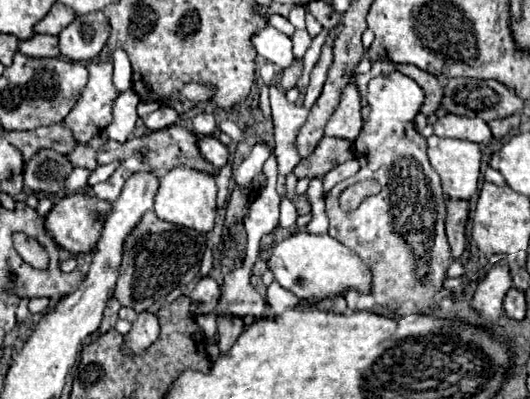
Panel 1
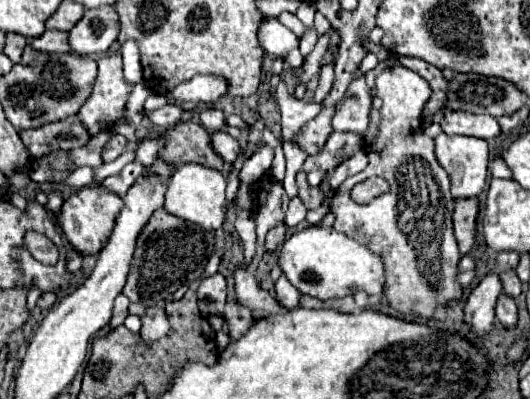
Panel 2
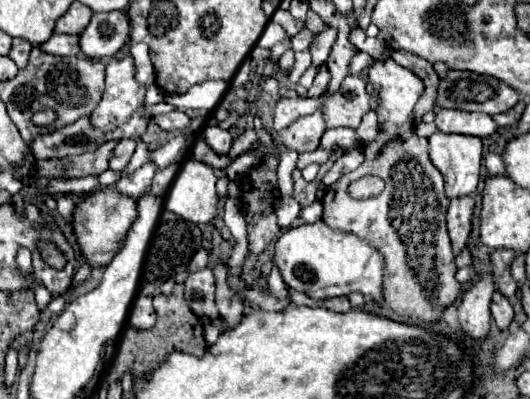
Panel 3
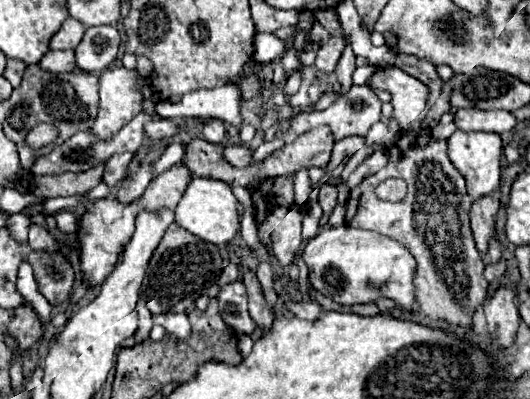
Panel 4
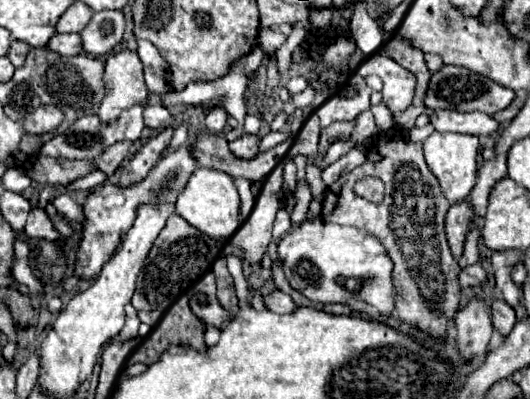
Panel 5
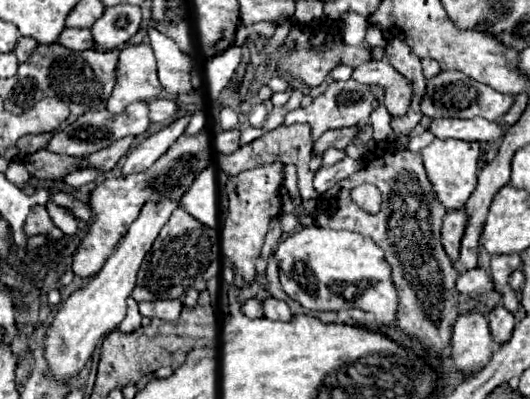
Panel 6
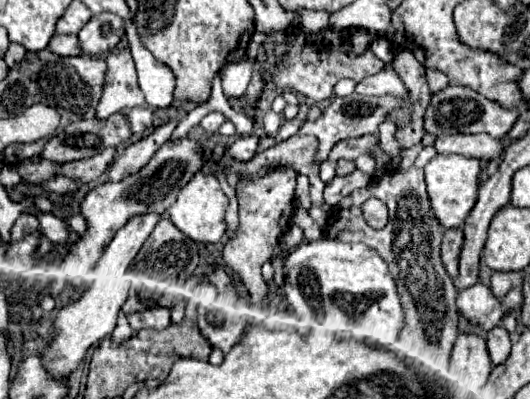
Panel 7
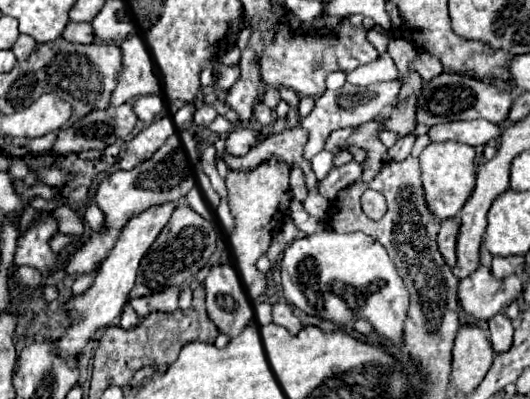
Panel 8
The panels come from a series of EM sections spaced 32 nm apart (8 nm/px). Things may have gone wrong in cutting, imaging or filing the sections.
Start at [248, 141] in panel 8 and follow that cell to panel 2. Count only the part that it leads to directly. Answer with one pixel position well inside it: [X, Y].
[228, 148]

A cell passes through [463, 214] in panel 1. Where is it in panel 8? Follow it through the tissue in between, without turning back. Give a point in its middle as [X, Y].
[448, 238]

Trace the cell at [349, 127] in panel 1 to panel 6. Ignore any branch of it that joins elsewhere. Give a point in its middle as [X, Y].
[345, 104]

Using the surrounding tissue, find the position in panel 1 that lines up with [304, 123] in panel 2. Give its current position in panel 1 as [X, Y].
[296, 127]

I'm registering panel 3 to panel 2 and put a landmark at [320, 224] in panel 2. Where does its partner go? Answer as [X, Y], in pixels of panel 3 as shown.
[314, 221]

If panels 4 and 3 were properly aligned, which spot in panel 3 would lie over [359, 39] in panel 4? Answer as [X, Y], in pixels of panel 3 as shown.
[355, 29]

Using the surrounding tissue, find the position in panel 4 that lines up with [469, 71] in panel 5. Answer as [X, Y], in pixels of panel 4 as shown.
[488, 70]

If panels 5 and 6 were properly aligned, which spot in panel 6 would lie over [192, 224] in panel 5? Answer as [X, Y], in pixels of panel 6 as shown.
[196, 217]

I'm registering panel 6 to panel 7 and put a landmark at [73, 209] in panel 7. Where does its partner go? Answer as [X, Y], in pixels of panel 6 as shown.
[85, 202]

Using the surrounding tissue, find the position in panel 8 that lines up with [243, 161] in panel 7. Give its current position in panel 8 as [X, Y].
[236, 156]

